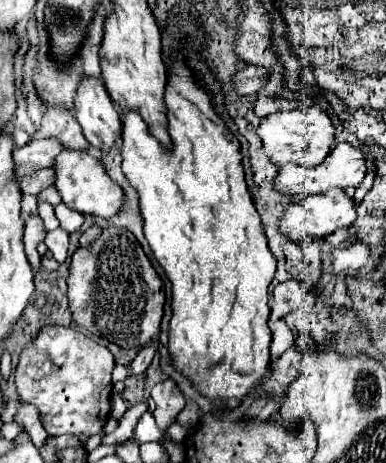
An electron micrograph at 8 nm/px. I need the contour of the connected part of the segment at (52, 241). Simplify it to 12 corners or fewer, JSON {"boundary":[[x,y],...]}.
{"boundary":[[47,232],[45,244],[57,262],[65,262],[69,234]]}

